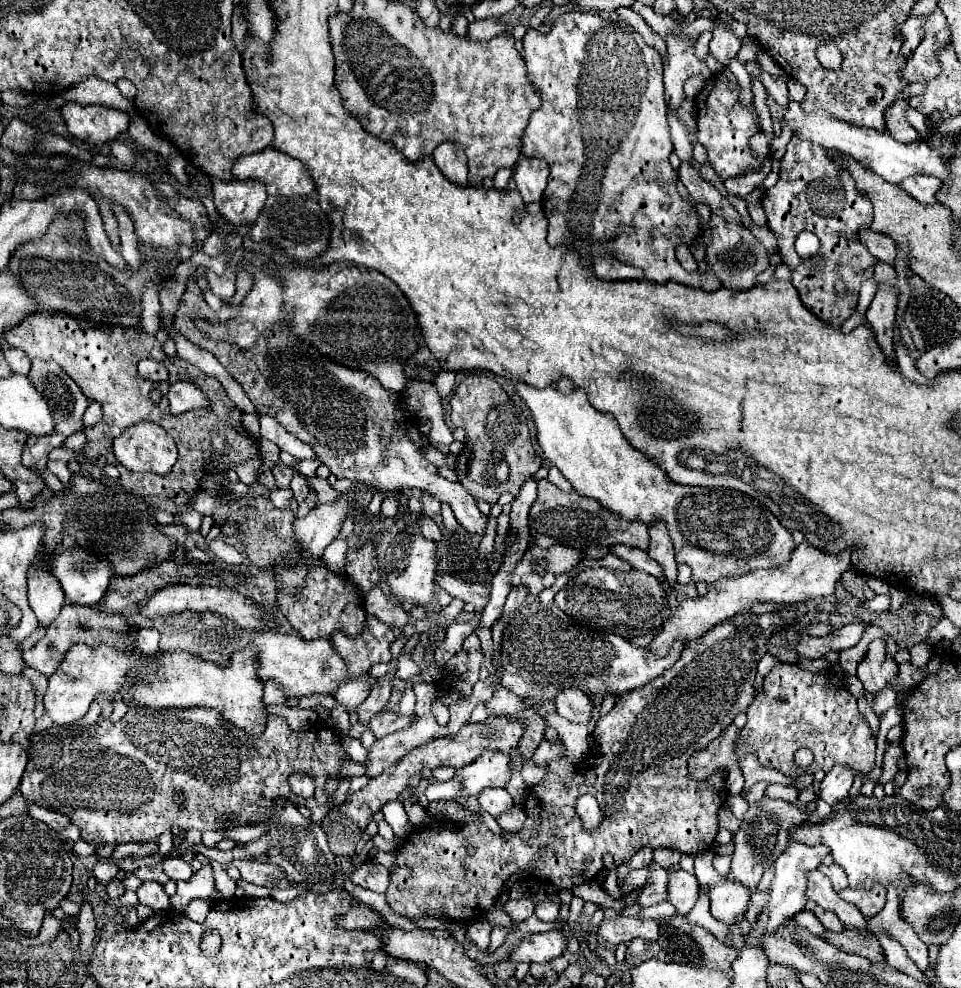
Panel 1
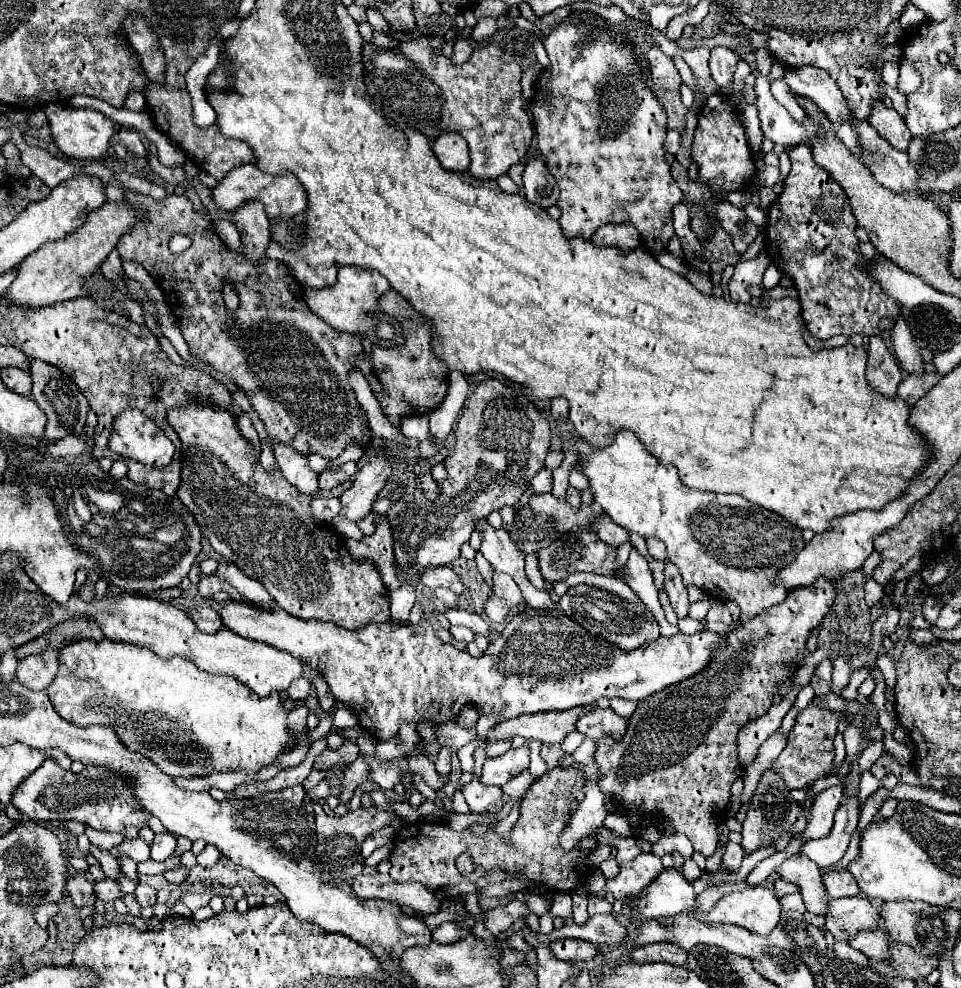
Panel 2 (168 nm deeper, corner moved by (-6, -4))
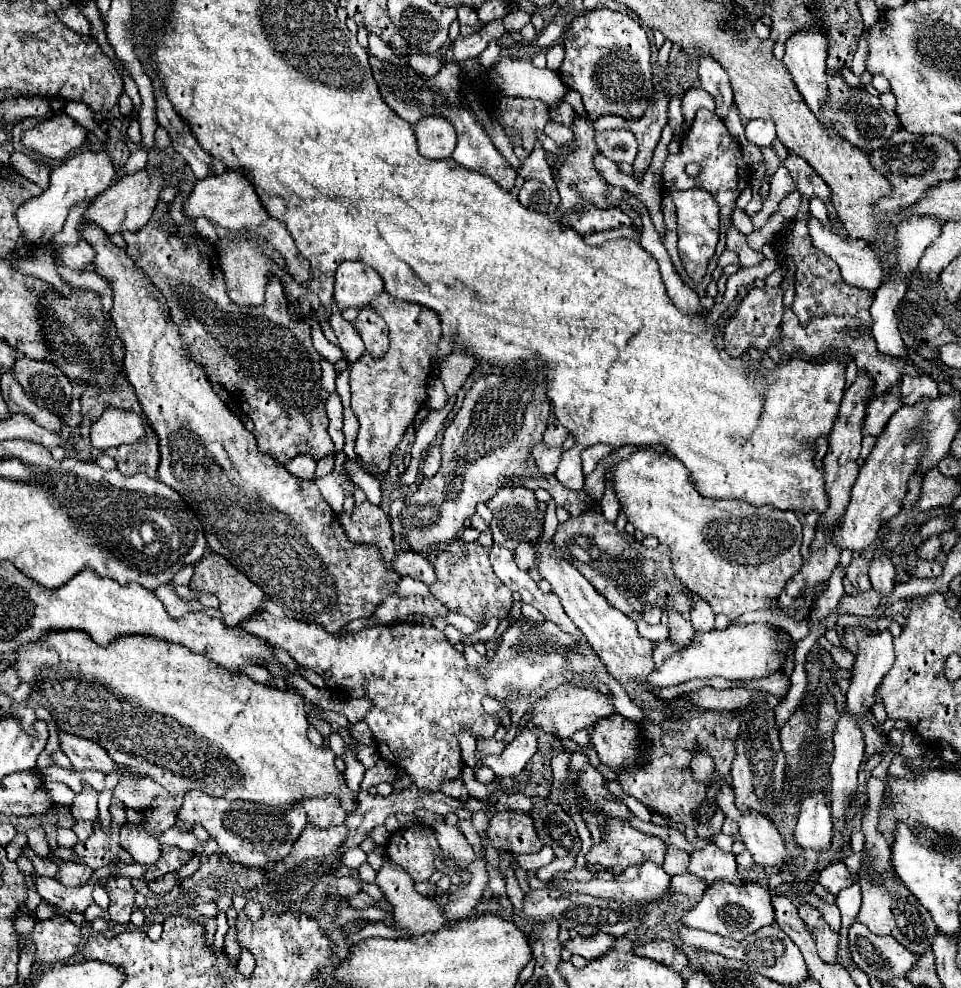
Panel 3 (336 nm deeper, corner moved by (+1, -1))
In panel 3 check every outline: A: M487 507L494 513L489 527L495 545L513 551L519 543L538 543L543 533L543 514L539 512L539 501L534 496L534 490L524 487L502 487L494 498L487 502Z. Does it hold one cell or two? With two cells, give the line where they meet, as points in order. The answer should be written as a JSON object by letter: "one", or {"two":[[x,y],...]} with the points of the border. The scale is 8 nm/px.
{"A":"one"}

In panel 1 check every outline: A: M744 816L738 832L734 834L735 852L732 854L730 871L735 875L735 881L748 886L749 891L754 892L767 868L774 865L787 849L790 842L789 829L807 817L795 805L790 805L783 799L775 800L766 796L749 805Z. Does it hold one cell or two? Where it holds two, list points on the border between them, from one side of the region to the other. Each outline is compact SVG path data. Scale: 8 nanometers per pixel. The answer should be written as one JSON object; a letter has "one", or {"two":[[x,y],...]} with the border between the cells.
{"A":"one"}

